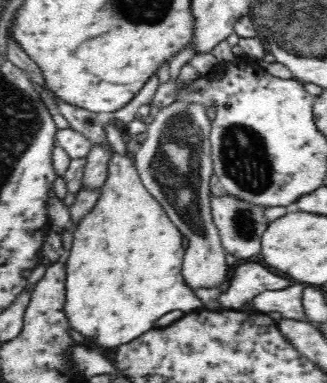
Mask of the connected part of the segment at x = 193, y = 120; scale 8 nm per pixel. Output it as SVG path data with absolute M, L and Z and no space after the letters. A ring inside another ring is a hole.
M176 99L172 104L160 110L154 110L156 116L152 123L146 124L148 136L139 144L135 157L135 168L141 176L144 186L154 194L154 198L164 206L172 222L180 228L180 232L188 240L186 256L184 256L184 282L192 291L200 289L214 289L228 280L228 272L232 270L226 263L226 249L222 246L219 230L213 221L211 213L210 176L213 174L213 160L211 159L211 128L212 122L206 115L206 108L199 102L182 102Z

